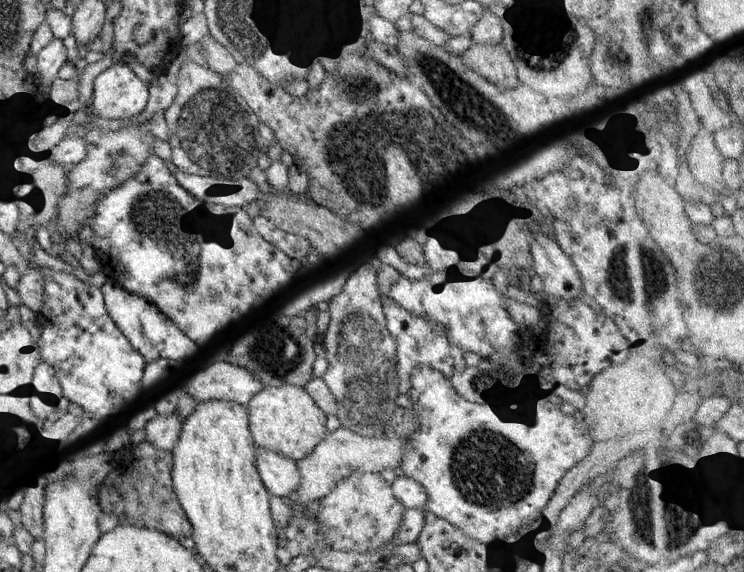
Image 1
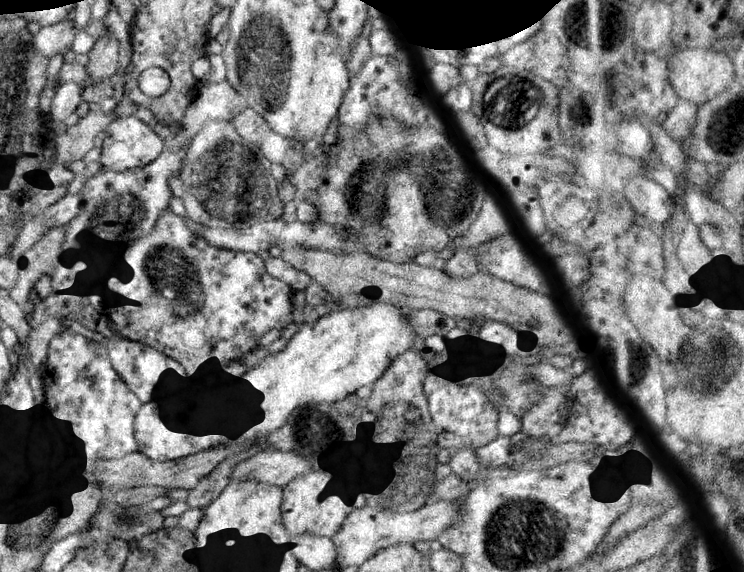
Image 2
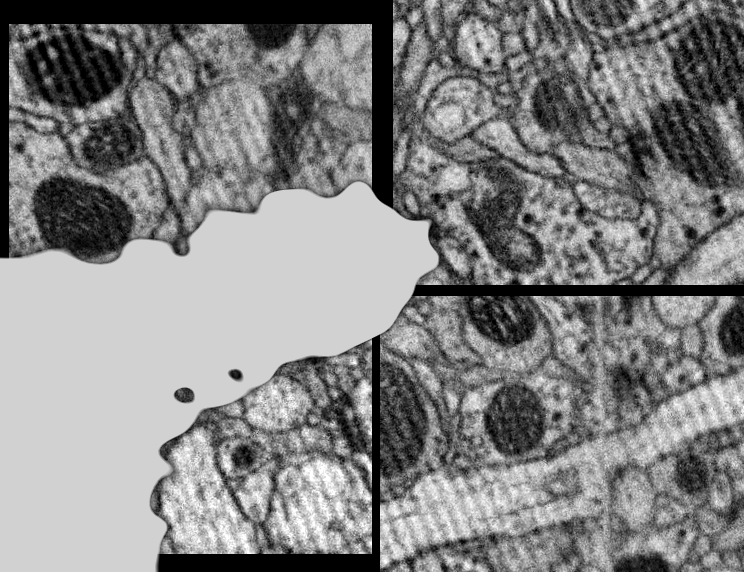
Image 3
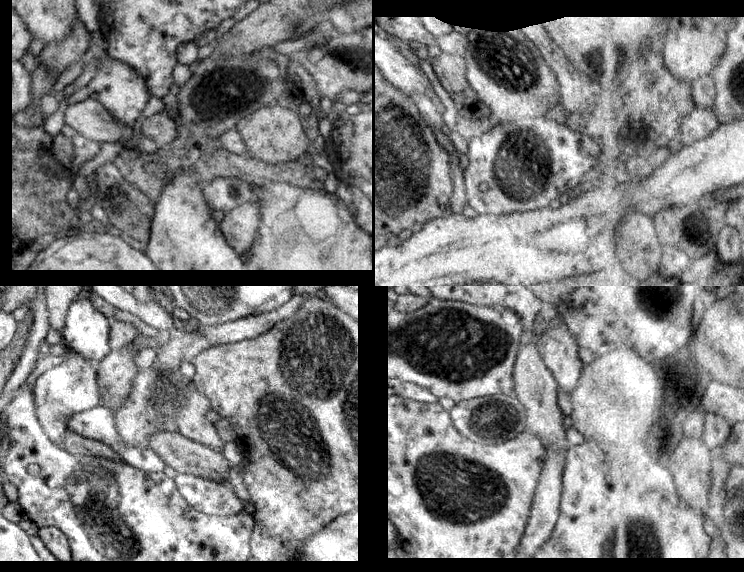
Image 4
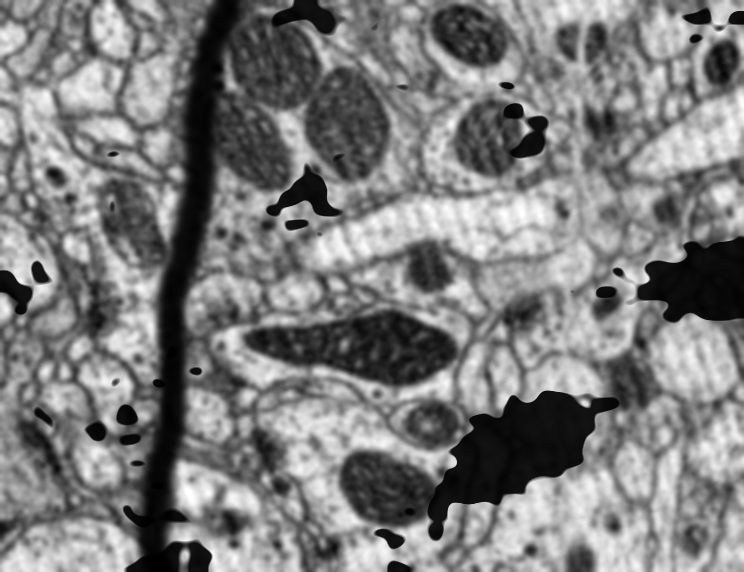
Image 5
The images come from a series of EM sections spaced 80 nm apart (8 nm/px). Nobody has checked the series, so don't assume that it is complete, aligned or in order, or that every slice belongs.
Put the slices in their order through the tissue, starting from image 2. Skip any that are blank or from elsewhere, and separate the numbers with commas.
2, 1, 3, 4, 5

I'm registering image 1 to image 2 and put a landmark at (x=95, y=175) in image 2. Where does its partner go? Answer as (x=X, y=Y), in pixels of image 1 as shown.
(x=86, y=125)

